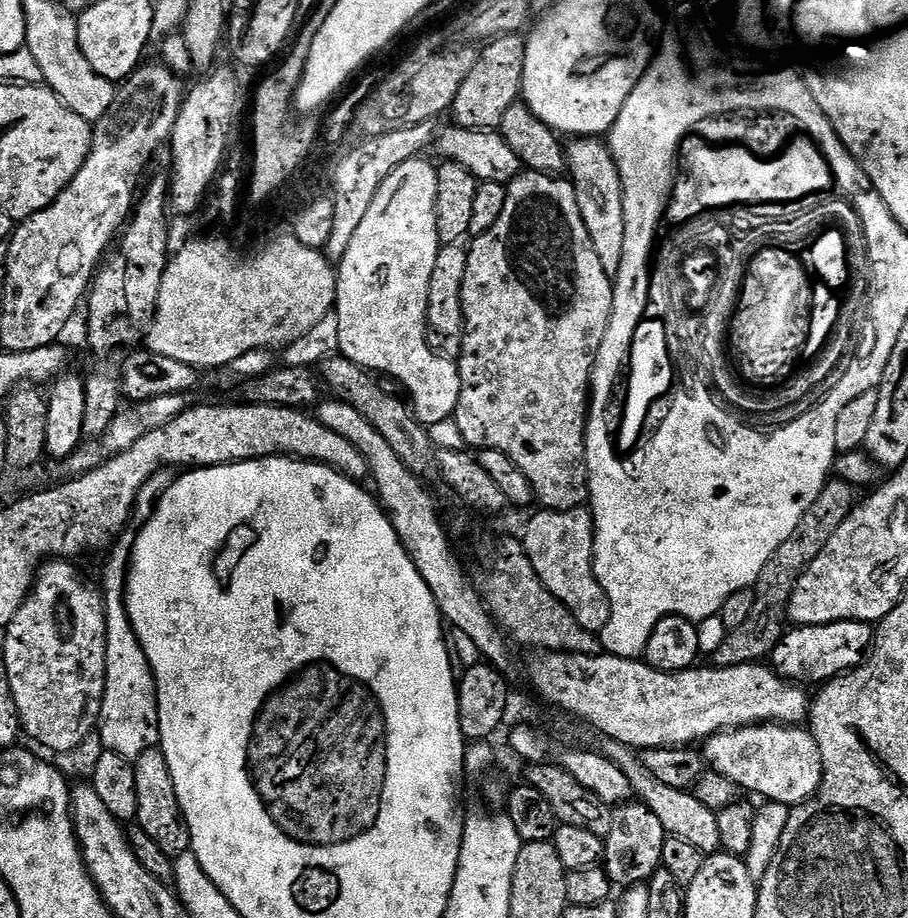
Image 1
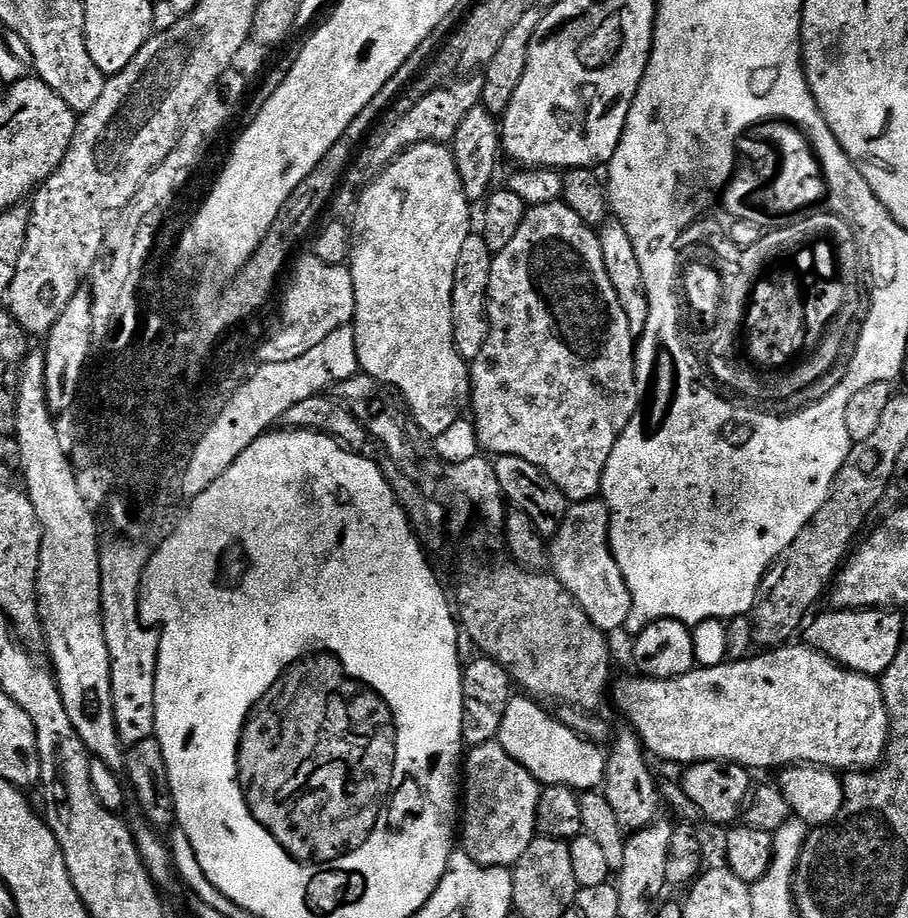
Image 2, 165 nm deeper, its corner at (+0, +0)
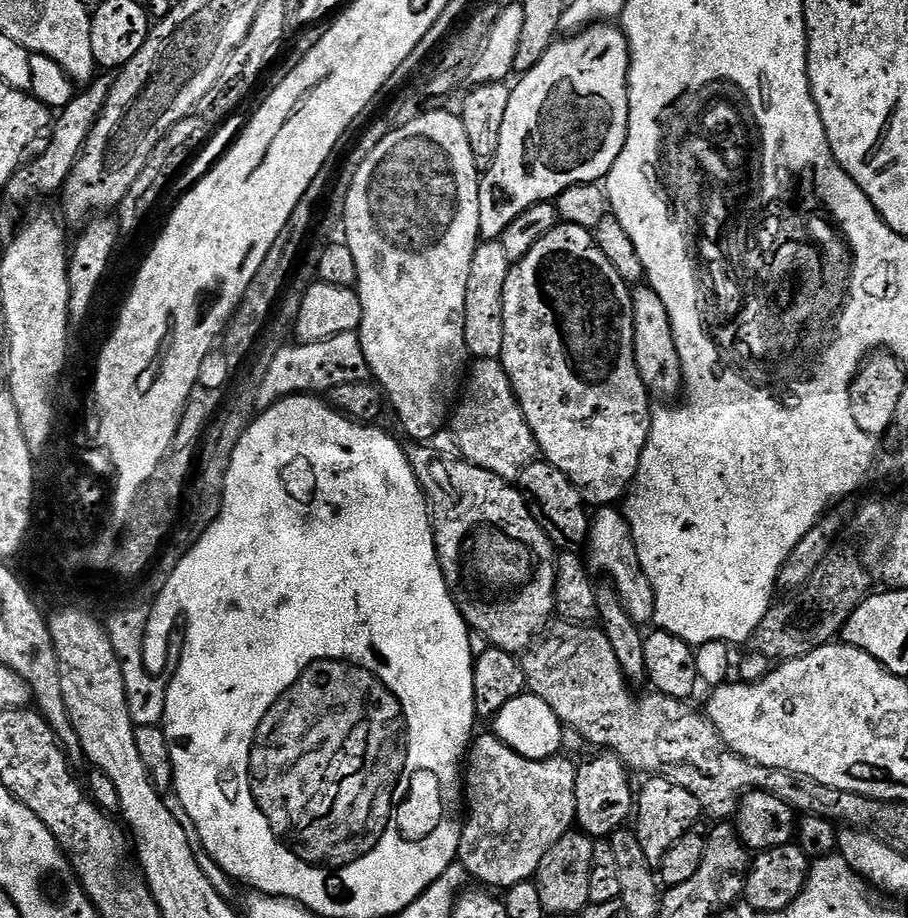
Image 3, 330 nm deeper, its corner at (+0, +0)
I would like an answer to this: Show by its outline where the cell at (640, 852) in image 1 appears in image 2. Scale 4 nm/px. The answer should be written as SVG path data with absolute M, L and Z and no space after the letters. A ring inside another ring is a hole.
M624 726L619 732L620 729L610 740L612 752L610 748L607 753L608 765L602 791L606 802L610 802L614 815L618 817L618 822L624 827L625 833L631 834L650 826L661 815L662 792L658 784L656 788L656 778L652 774L651 766L648 765L649 757L638 734L628 726Z

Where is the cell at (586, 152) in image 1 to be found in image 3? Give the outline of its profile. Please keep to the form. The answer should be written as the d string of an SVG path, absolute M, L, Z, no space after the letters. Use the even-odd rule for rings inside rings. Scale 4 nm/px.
M647 286L632 288L632 305L634 306L634 362L638 366L638 374L653 397L661 396L660 400L664 402L675 401L675 396L681 395L684 378L666 306L662 306L662 298L658 298L656 291Z

